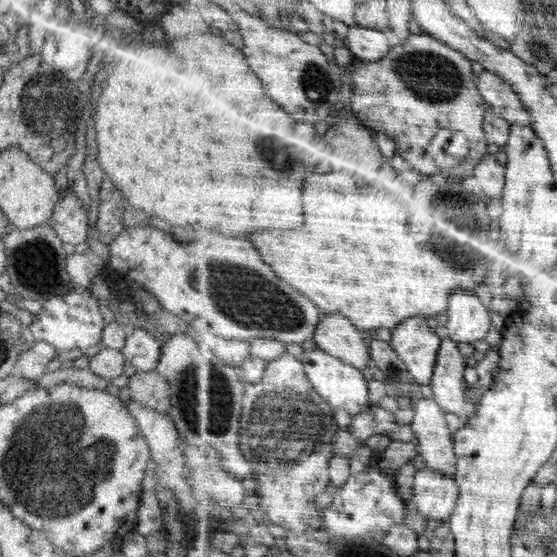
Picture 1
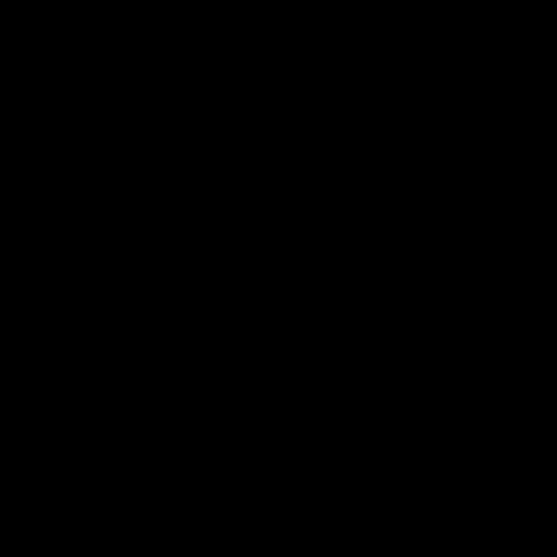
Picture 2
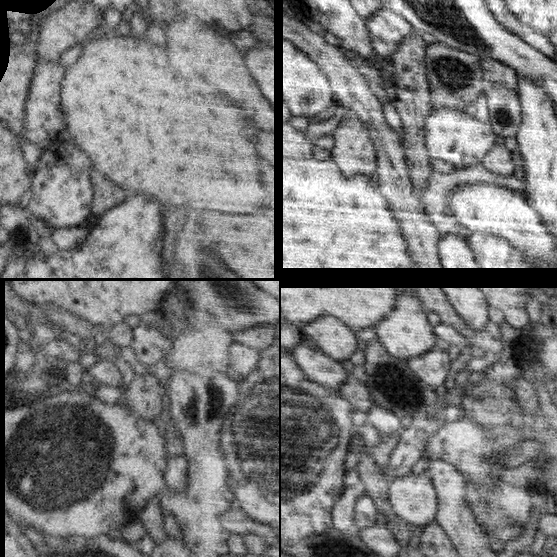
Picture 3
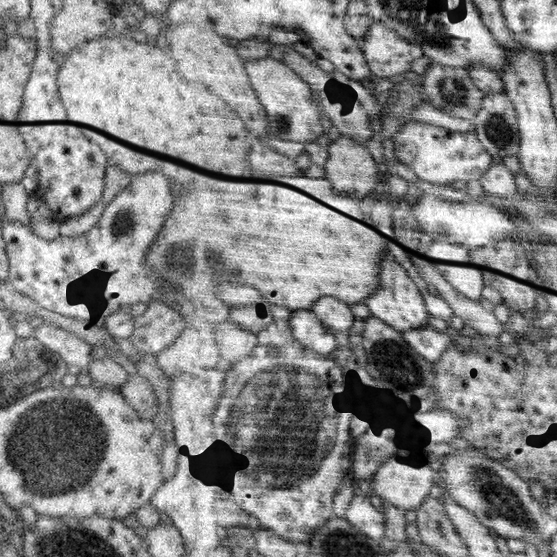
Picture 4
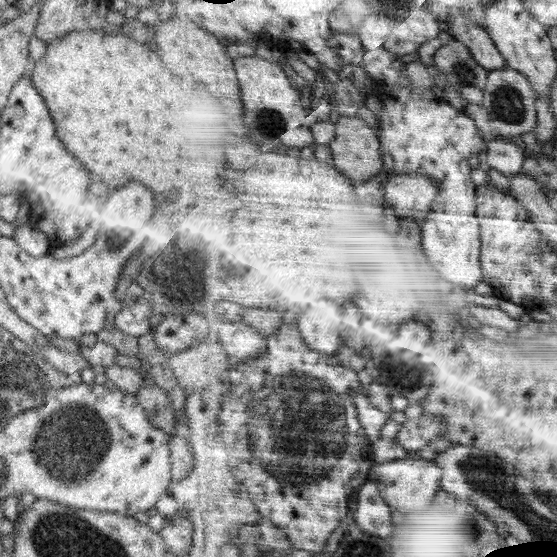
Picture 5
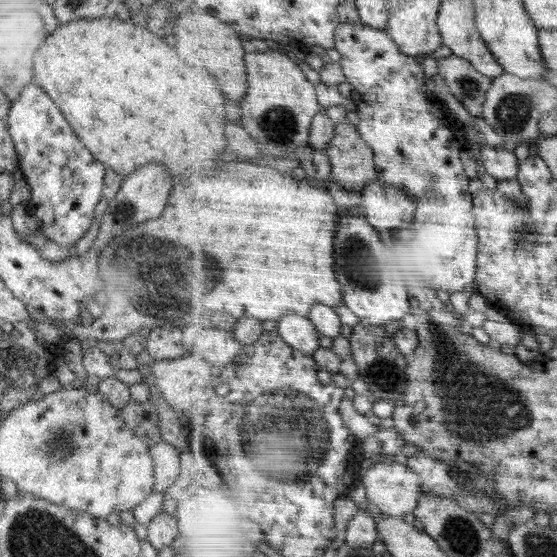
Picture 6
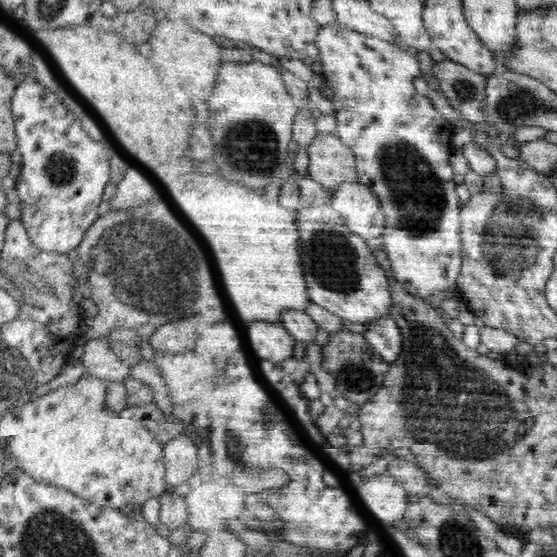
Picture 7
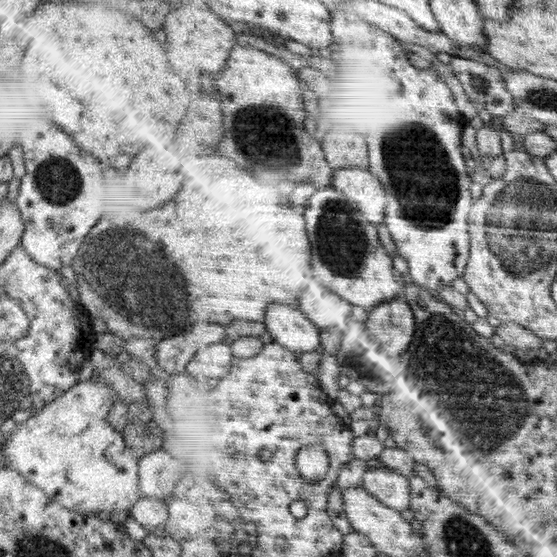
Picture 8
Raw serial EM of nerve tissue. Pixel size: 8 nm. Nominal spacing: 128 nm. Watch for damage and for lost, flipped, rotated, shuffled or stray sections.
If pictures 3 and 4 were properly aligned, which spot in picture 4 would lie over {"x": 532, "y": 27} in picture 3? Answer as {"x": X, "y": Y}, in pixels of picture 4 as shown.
{"x": 526, "y": 44}

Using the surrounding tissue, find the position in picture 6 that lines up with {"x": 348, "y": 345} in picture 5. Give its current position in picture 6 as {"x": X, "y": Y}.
{"x": 333, "y": 353}

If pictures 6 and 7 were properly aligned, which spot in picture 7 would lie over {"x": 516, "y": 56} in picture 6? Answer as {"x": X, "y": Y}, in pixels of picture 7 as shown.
{"x": 505, "y": 58}

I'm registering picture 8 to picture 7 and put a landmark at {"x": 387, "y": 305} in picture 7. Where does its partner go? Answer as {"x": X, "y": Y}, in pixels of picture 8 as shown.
{"x": 399, "y": 295}

